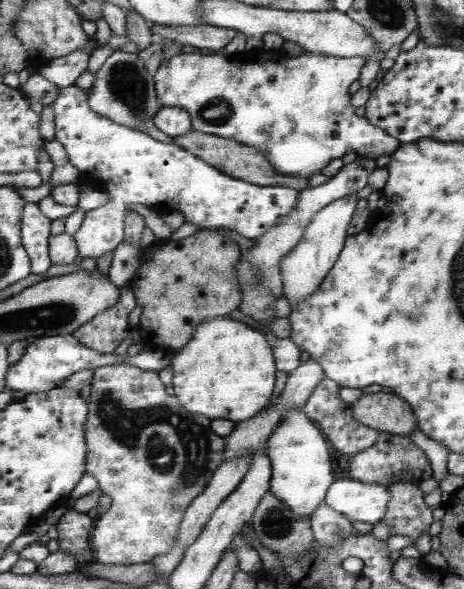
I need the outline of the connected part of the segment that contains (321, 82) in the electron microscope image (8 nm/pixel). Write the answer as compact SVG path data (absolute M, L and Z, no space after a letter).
M196 50L192 53L179 52L172 58L163 60L163 63L160 63L157 70L152 73L152 76L154 81L154 92L156 93L156 98L160 102L160 105L162 107L180 107L183 111L188 112L188 115L191 117L191 126L193 130L232 139L247 147L254 147L265 156L265 159L268 159L268 162L276 168L277 172L293 177L309 178L312 174L319 173L319 171L327 166L332 159L339 159L340 157L343 157L345 153L349 153L349 151L353 151L358 157L375 160L377 157L381 157L381 155L390 156L401 145L398 139L390 136L376 125L367 123L368 119L365 119L364 116L357 117L357 115L353 113L352 97L349 95L347 89L349 89L349 85L359 77L360 69L365 65L365 60L366 59L362 57L342 58L321 55L316 52L303 52L302 54L299 54L299 57L285 59L283 63L277 63L275 61L275 65L269 67L269 65L267 65L267 60L265 60L265 65L259 65L259 63L247 63L247 65L243 65L243 61L237 63L237 61L227 61L227 59L223 59L223 57L219 57L219 53L201 55Z

